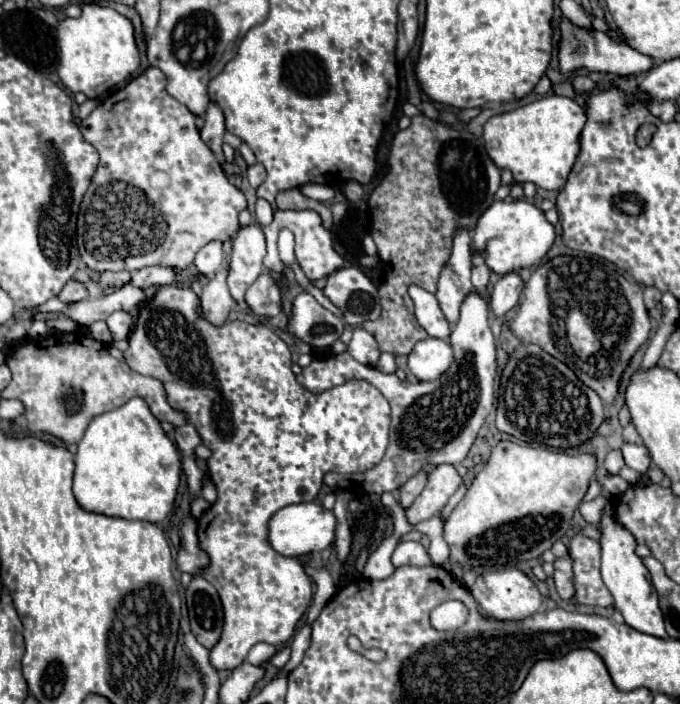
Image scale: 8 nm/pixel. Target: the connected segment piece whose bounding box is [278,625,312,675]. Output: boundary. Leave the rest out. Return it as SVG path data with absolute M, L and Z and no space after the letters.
M302 625L300 627L300 631L294 635L294 639L292 639L292 643L290 643L290 649L292 649L292 655L290 655L290 661L278 671L278 675L282 675L282 673L288 673L288 671L292 671L292 669L296 669L296 665L300 665L300 661L302 661L302 655L304 655L304 651L308 649L308 645L310 645L310 627L308 625Z

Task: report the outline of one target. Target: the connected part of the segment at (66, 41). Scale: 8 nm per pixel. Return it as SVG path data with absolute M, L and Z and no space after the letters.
M82 5L82 17L66 17L58 25L60 65L58 75L72 93L84 93L88 99L102 97L110 87L122 83L140 65L132 23L110 7Z

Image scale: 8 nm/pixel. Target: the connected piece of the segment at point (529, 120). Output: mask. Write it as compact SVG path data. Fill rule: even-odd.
M546 95L530 105L488 119L484 125L486 153L498 169L510 169L516 183L530 181L548 191L562 189L580 151L578 137L584 123L586 113L576 101L560 95Z

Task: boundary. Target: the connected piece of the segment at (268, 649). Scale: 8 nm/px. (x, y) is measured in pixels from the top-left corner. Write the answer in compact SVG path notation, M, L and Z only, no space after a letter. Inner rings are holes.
M258 643L258 645L254 645L252 649L250 649L250 653L248 653L248 663L252 663L252 665L256 665L256 667L260 667L260 665L264 665L274 653L276 653L278 649L274 647L274 645L268 645L268 643Z

